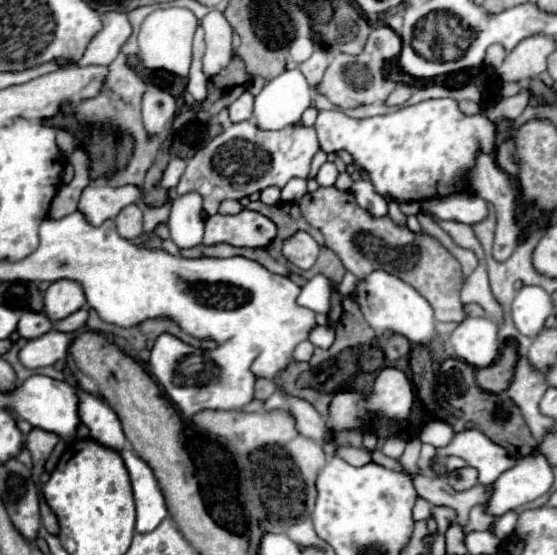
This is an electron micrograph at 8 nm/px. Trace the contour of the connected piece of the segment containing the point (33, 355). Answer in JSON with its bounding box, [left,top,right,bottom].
[19,331,69,369]

